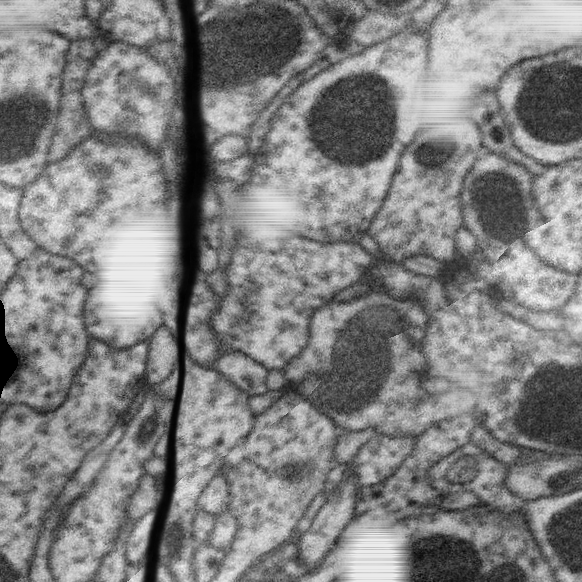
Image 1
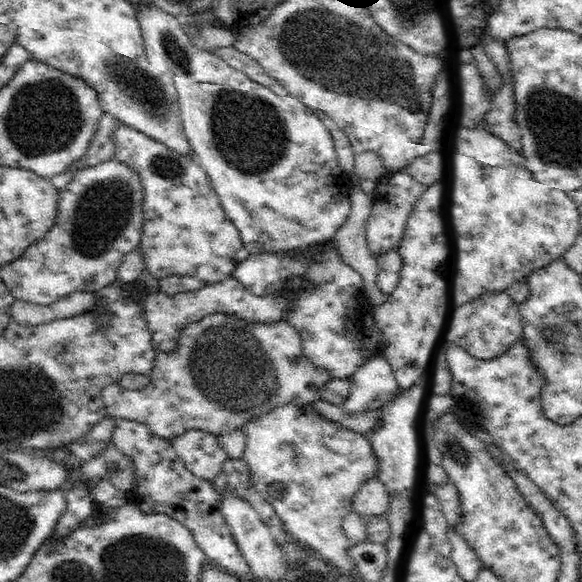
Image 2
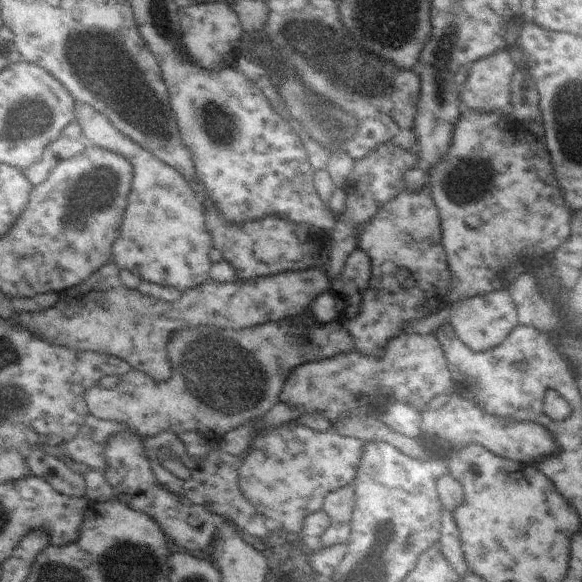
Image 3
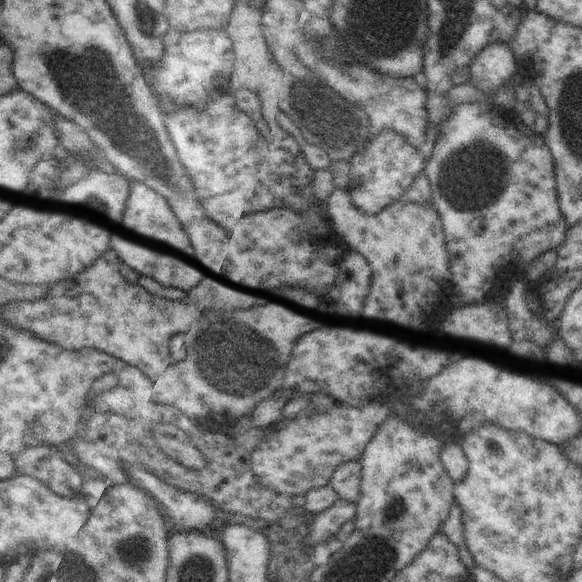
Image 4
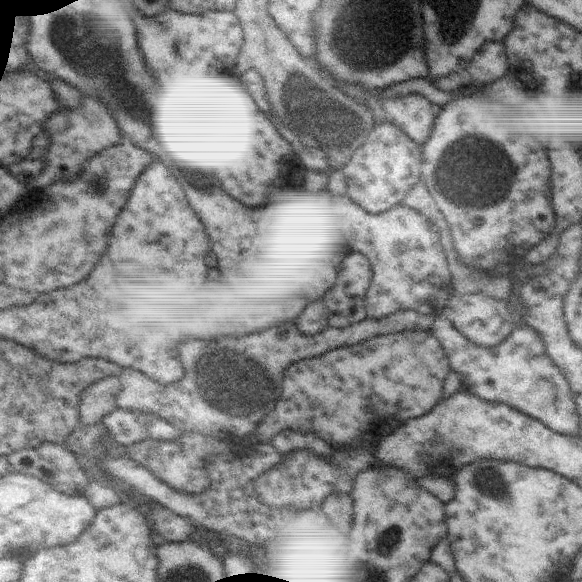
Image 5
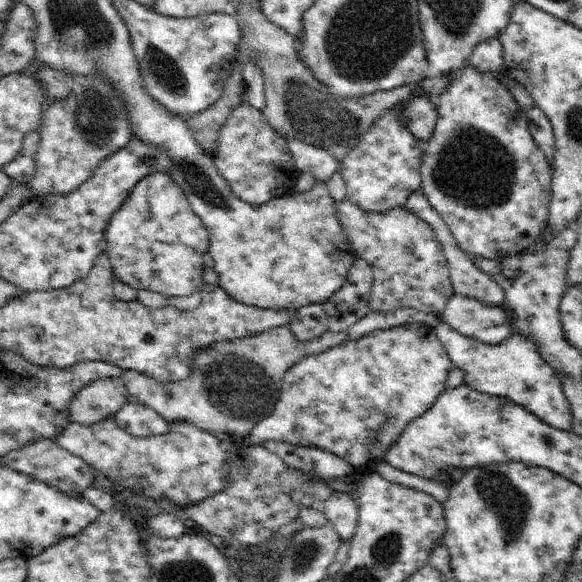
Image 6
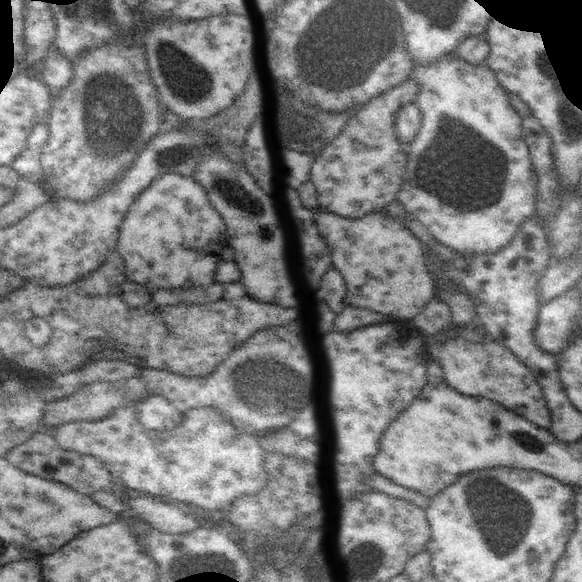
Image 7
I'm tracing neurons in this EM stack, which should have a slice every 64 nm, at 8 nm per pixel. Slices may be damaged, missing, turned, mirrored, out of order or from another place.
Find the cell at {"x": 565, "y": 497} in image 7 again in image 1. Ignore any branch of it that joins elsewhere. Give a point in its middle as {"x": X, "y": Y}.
{"x": 91, "y": 526}

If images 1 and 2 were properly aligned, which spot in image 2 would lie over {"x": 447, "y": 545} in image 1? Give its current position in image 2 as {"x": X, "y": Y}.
{"x": 128, "y": 541}

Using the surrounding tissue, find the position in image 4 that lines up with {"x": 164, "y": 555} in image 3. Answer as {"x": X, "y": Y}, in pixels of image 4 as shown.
{"x": 170, "y": 539}

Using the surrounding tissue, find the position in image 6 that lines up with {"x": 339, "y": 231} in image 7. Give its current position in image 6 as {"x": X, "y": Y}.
{"x": 367, "y": 226}

